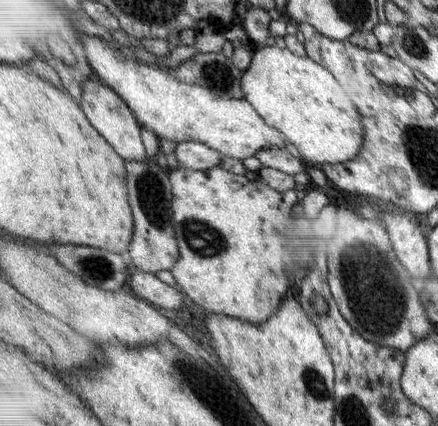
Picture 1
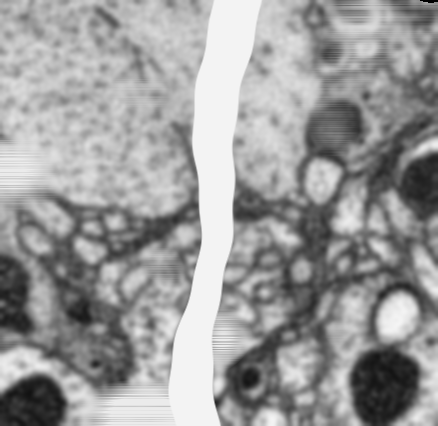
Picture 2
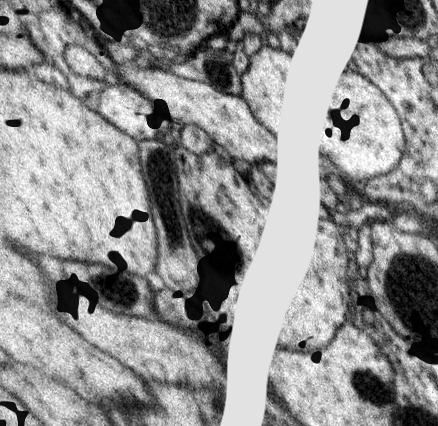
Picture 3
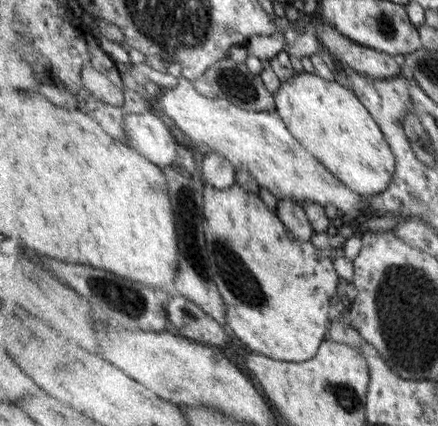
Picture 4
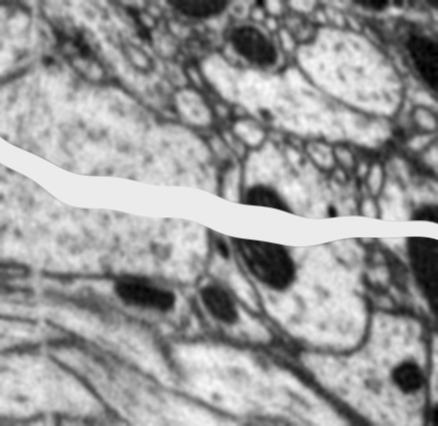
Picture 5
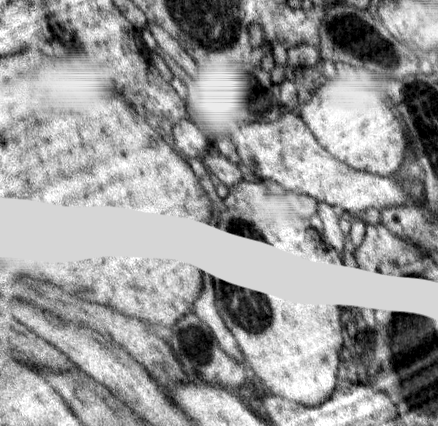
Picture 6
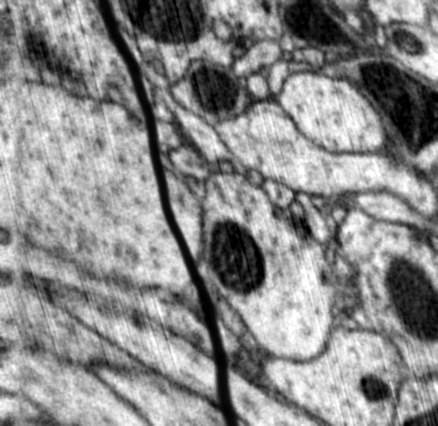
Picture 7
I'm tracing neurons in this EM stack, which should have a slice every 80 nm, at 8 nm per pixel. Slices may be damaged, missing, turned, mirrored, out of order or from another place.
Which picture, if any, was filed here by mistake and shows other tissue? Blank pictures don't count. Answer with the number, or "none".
2

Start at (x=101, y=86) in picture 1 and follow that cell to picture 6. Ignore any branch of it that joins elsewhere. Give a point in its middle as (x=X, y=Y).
(x=192, y=142)

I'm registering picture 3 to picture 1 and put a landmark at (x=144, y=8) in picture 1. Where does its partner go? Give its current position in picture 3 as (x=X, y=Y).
(x=162, y=17)

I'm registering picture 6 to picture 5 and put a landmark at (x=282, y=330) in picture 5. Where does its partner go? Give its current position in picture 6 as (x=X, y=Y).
(x=248, y=368)

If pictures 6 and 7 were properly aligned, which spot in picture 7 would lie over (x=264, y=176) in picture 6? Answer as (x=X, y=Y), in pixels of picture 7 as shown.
(x=237, y=165)

